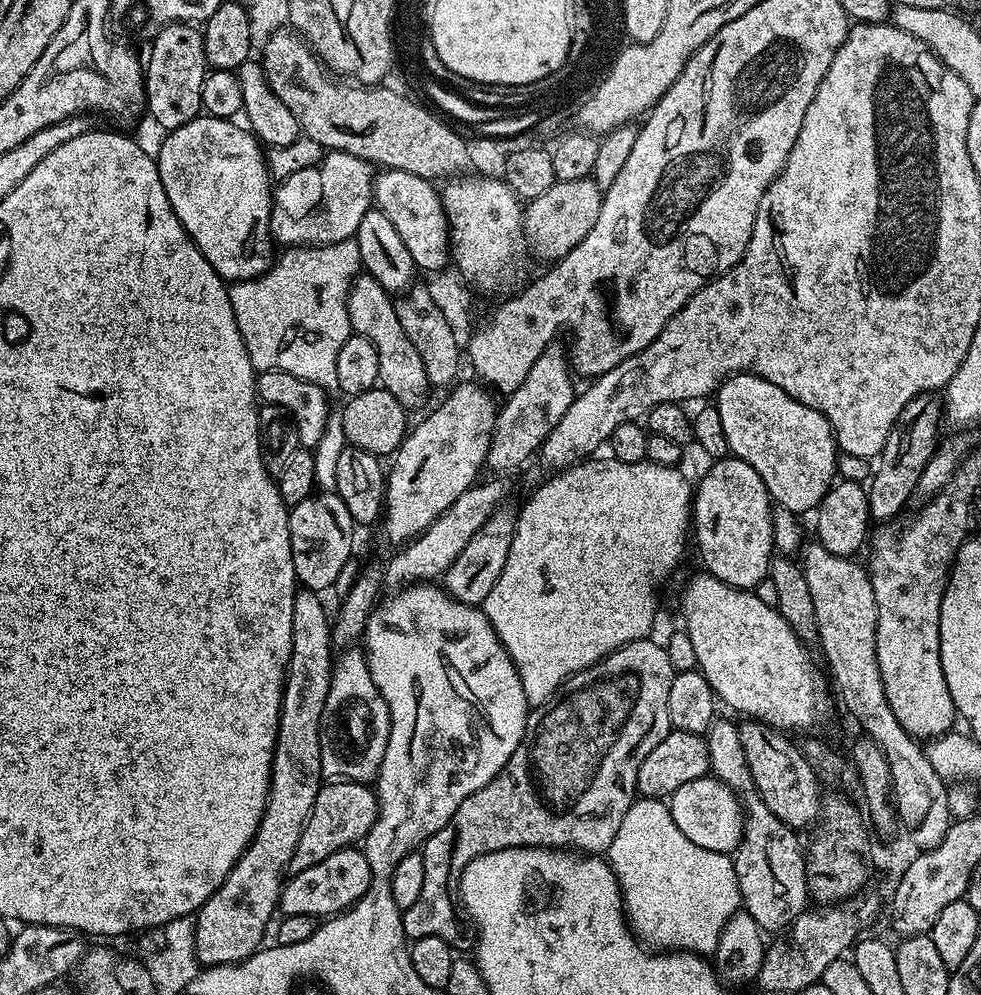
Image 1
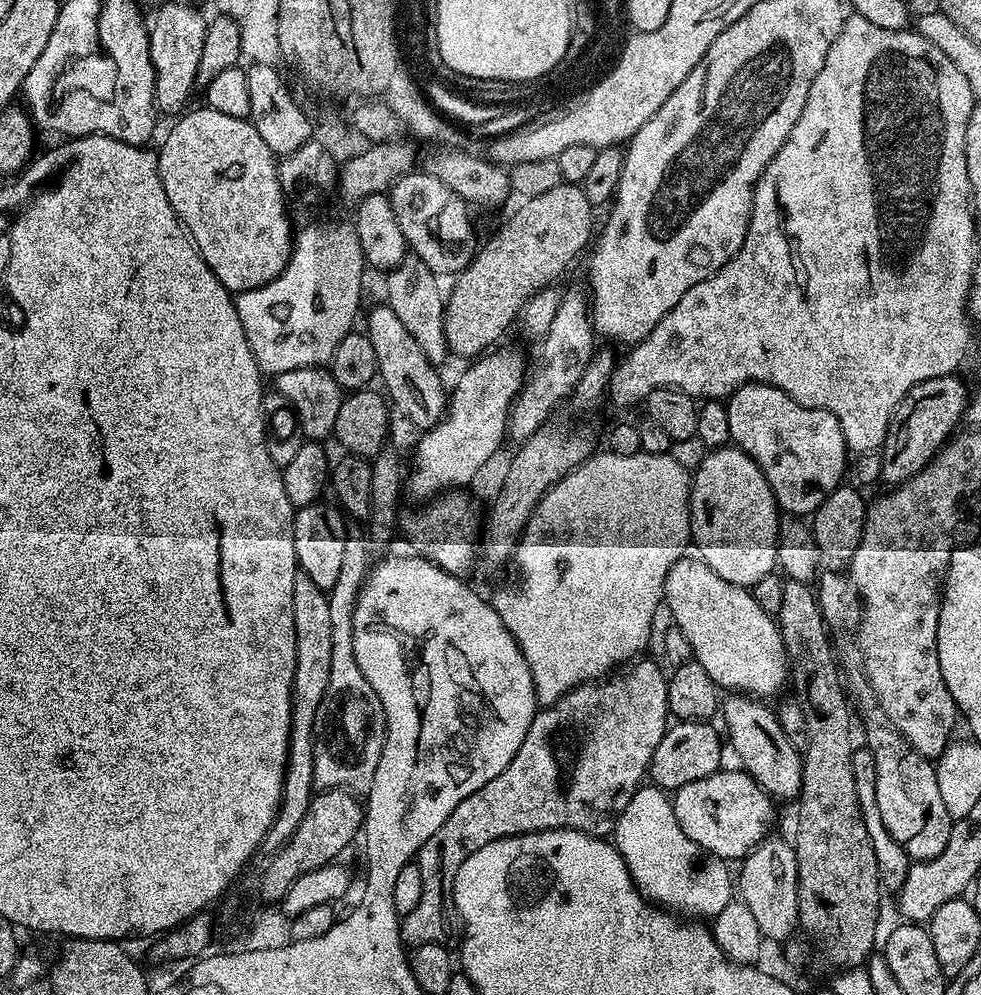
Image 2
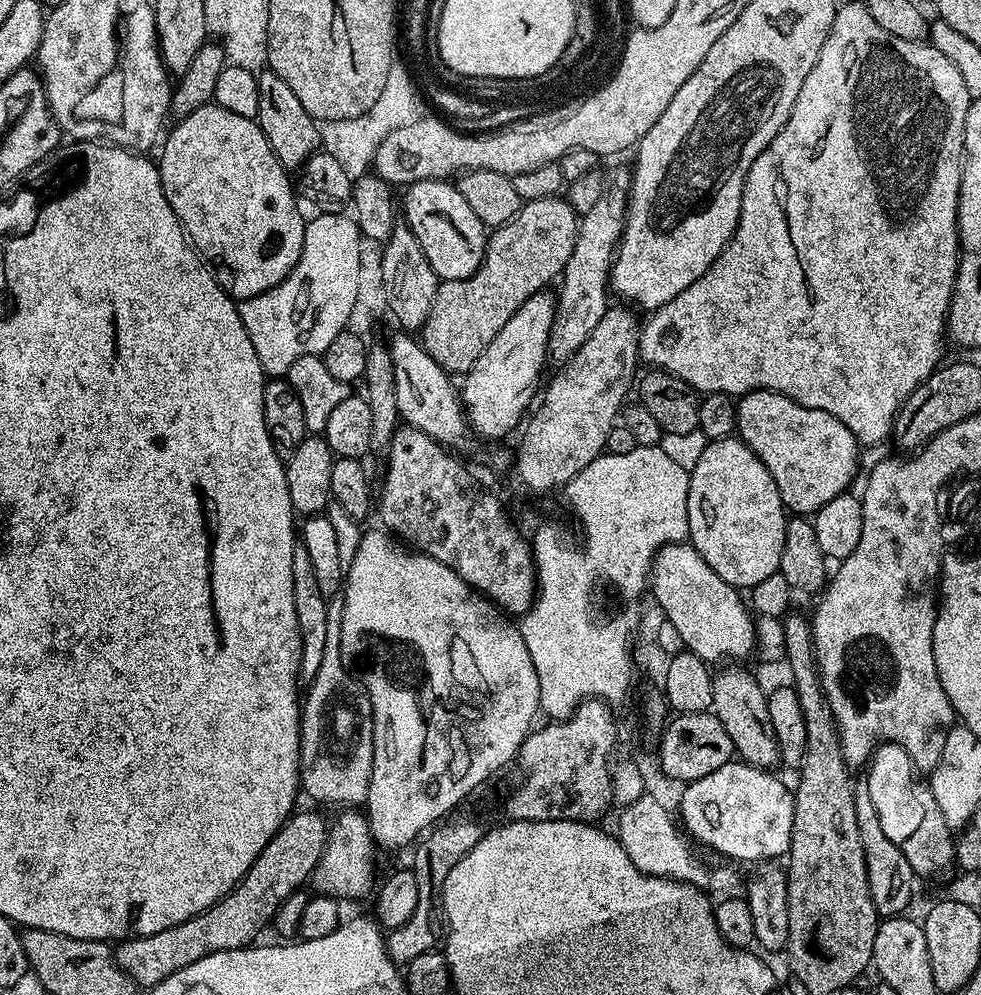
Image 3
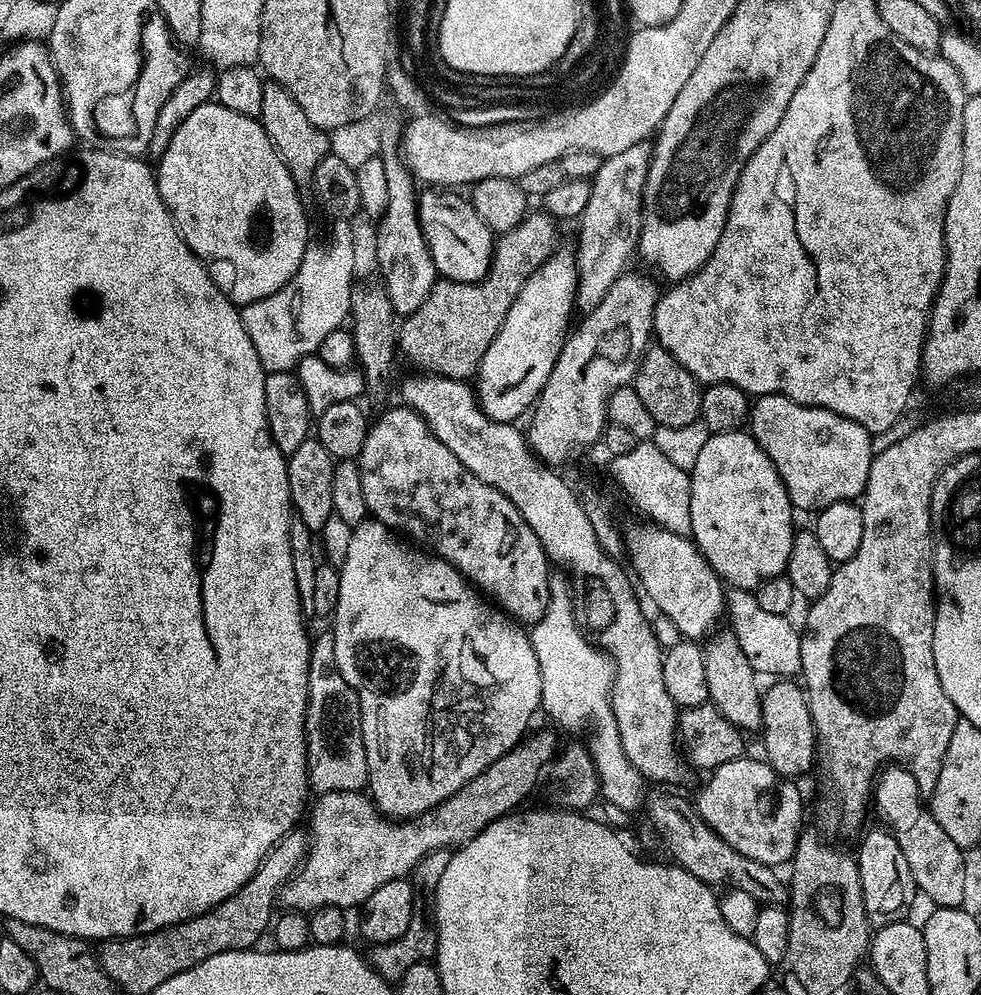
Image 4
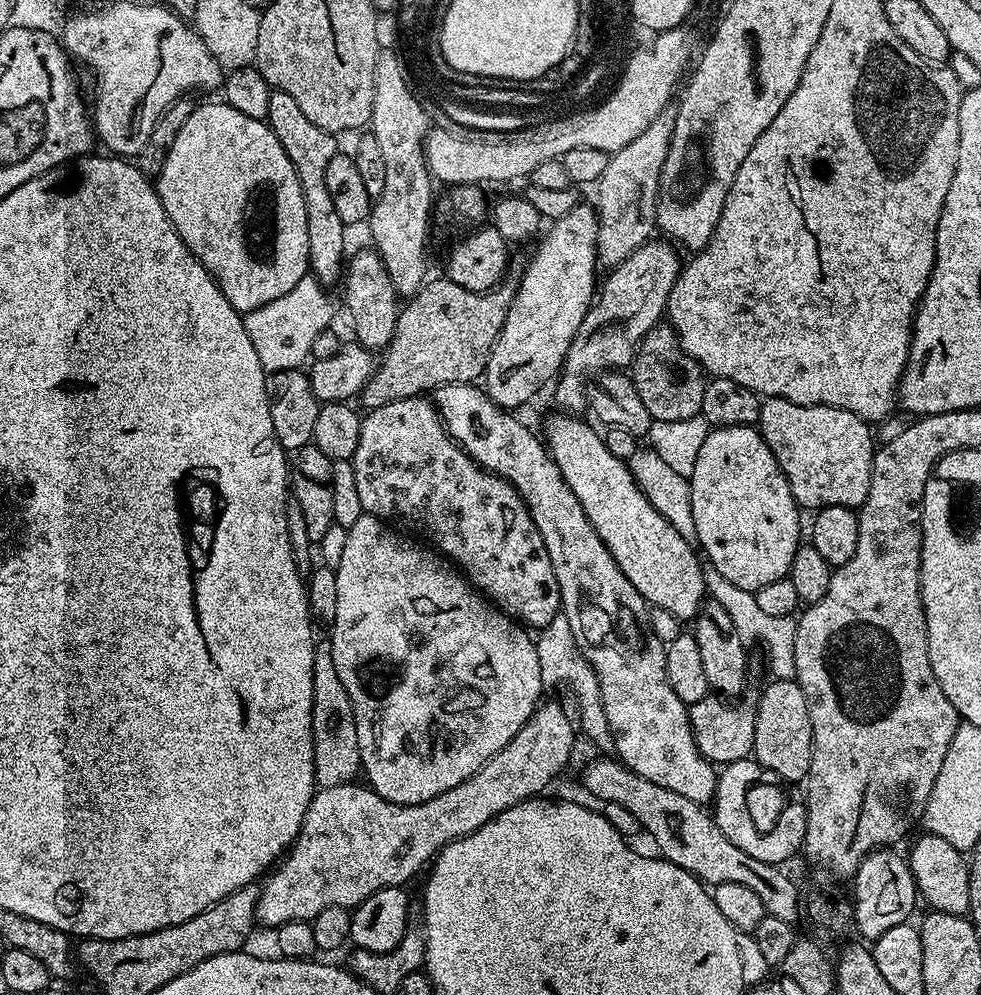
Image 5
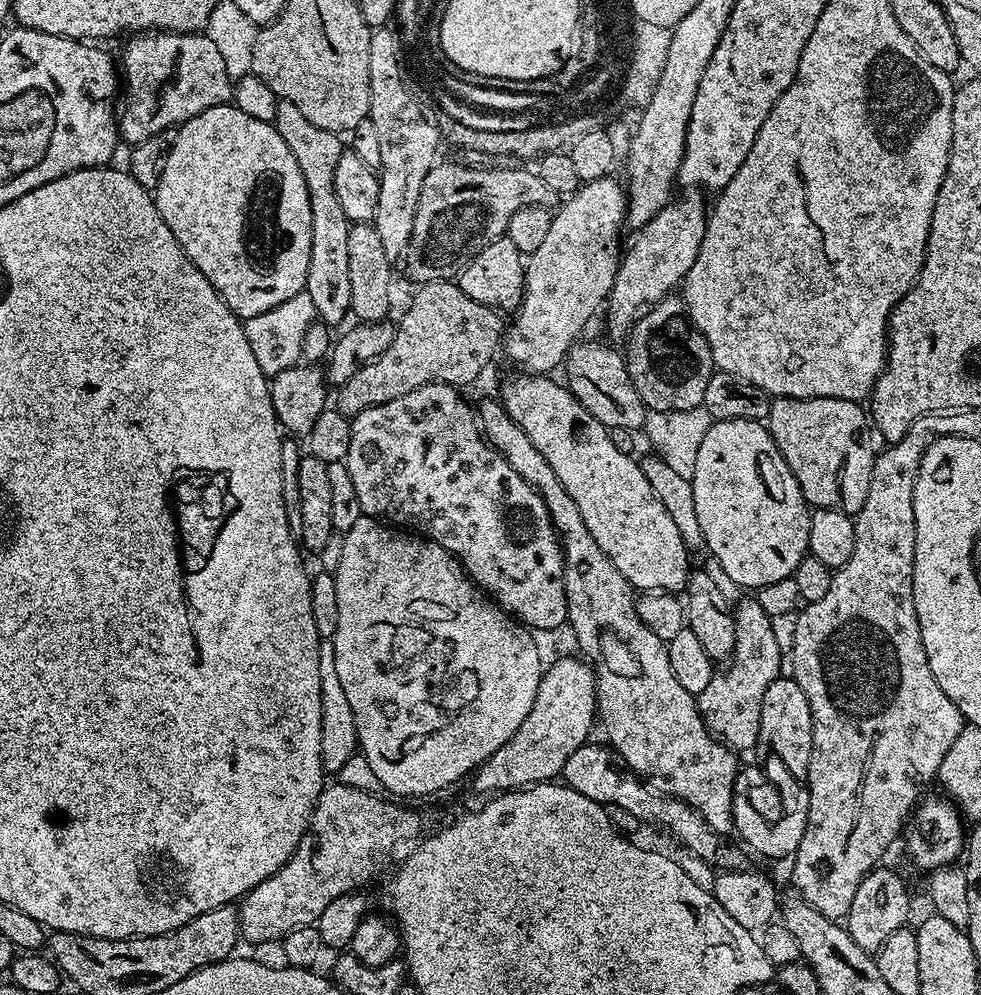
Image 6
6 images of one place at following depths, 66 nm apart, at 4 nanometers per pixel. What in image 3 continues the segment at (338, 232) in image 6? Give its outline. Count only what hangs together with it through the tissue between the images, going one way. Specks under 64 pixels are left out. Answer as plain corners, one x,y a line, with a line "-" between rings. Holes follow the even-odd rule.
270,70
261,71
256,77
258,82
258,114
255,121
260,125
262,134
266,134
266,142
270,142
270,150
278,158
278,162
283,168
298,170
304,163
312,157
321,147
319,138
319,126
316,119
298,102
298,97
294,95
294,90
278,78

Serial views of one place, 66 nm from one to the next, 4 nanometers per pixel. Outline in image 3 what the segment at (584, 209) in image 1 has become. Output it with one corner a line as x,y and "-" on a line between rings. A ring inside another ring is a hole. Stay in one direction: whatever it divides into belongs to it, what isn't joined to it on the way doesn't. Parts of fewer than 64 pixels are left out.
560,196
538,198
521,203
518,214
510,218
508,224
495,229
488,237
488,245
484,248
484,261
470,278
465,280
440,280
436,286
434,306
426,318
422,329
424,349
449,374
466,374
478,362
482,350
494,342
498,330
510,322
510,318
535,292
545,291
552,279
563,273
566,262
570,262
570,254
574,254
576,235
580,230
580,222
576,211
569,206
567,199

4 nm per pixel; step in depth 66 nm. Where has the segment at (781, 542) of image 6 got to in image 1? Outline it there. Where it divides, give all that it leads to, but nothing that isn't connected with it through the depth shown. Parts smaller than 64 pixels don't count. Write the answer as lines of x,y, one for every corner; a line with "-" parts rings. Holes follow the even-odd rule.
725,458
715,461
711,465
713,468
705,474
700,480
700,485
697,483
694,488
694,503
692,506
692,515
694,517
694,544
700,547
700,556
704,559
707,575
716,576
722,582
726,582
732,588
743,588
745,590
755,589
758,582
762,582
768,575
768,566
772,562
774,549
772,546
772,510
774,501
769,496
766,486
762,482
762,478
758,478
758,470
754,470
754,466
750,466
746,462
735,458

